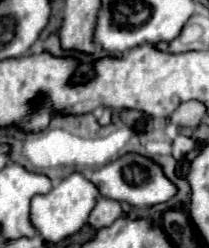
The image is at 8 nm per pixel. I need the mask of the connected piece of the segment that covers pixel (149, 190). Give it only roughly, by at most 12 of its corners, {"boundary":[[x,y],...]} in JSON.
{"boundary":[[134,152],[94,170],[102,196],[150,208],[178,186]]}

